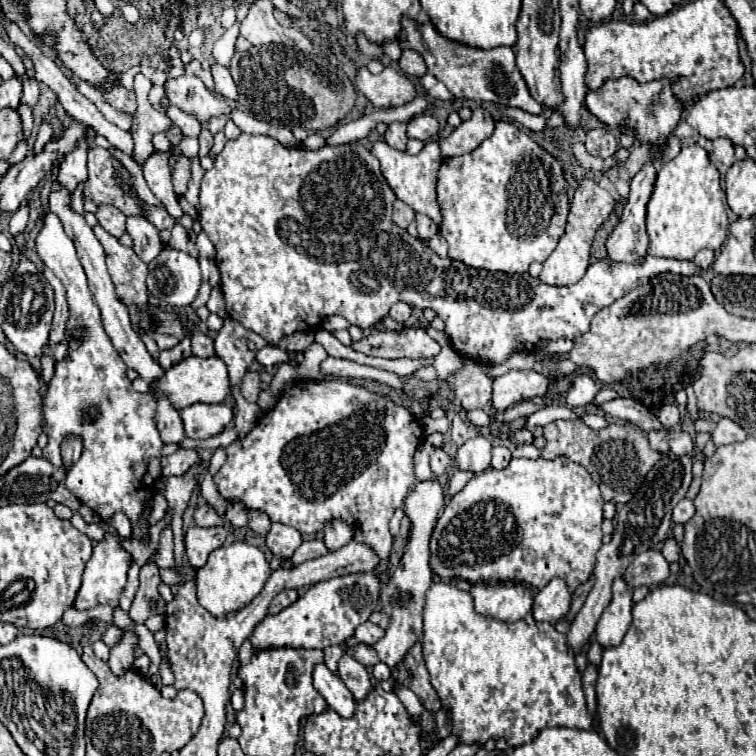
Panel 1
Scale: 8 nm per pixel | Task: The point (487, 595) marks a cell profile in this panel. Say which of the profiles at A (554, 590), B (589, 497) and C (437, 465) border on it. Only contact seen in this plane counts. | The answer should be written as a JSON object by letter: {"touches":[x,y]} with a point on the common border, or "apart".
{"A":{"touches":[533,600]},"B":{"touches":[504,581]},"C":"apart"}

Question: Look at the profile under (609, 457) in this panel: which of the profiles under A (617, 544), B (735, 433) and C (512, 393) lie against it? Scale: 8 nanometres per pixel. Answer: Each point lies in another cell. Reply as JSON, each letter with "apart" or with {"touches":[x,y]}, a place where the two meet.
{"A":{"touches":[643,481]},"B":"apart","C":"apart"}

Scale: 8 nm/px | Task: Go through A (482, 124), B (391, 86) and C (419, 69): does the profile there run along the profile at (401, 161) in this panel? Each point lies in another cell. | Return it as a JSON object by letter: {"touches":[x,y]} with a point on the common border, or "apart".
{"A":{"touches":[440,149]},"B":"apart","C":"apart"}

